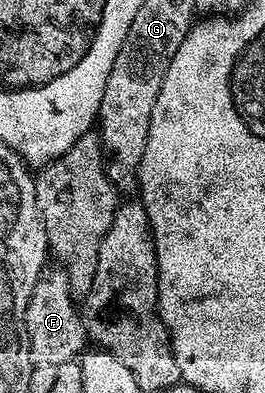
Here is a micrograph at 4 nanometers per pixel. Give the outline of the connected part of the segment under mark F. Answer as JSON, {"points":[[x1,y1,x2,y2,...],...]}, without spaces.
{"points":[[63,269,55,270,49,270,46,277,36,282,34,293,26,305,24,324,30,341,32,357,37,364,71,363,79,360,86,347,86,332,81,308,77,300,72,297,70,281,66,273]]}

